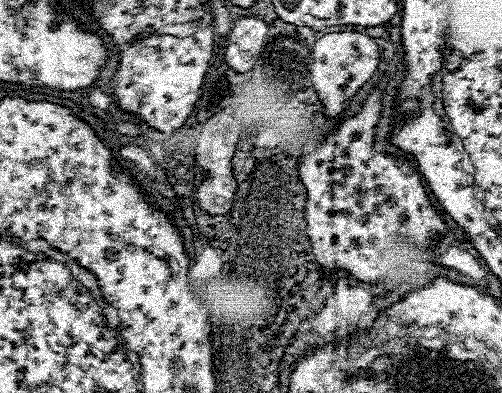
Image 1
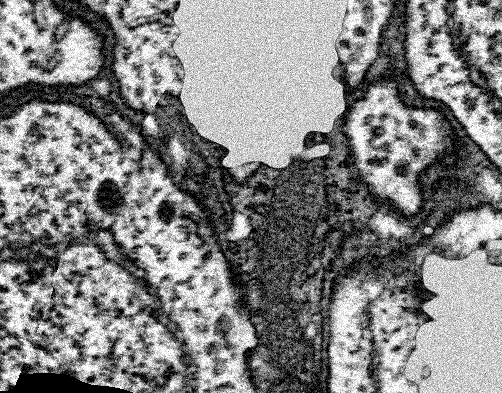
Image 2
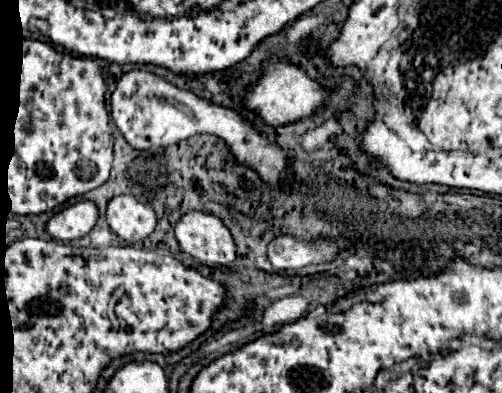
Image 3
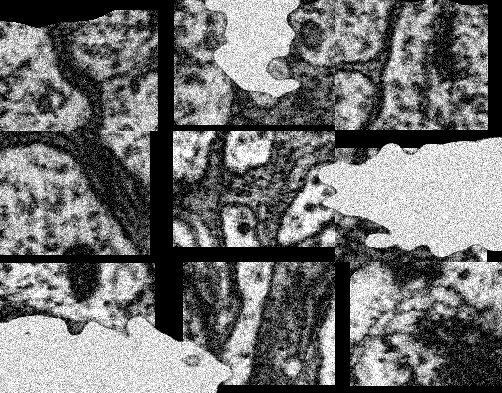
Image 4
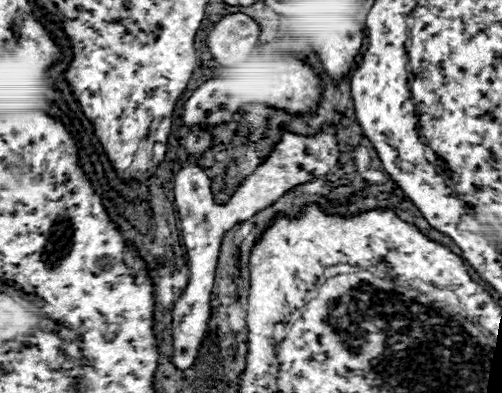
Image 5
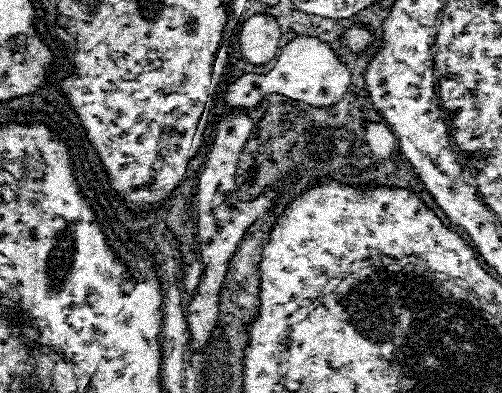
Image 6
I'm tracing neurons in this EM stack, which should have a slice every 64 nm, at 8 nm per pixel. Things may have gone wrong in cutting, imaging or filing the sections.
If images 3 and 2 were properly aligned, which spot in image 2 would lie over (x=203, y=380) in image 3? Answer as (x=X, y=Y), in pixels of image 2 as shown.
(x=80, y=124)

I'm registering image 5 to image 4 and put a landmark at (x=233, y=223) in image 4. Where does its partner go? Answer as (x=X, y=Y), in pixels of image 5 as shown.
(x=188, y=192)

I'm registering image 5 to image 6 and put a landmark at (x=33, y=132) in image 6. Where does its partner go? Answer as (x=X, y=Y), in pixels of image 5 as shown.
(x=33, y=128)

